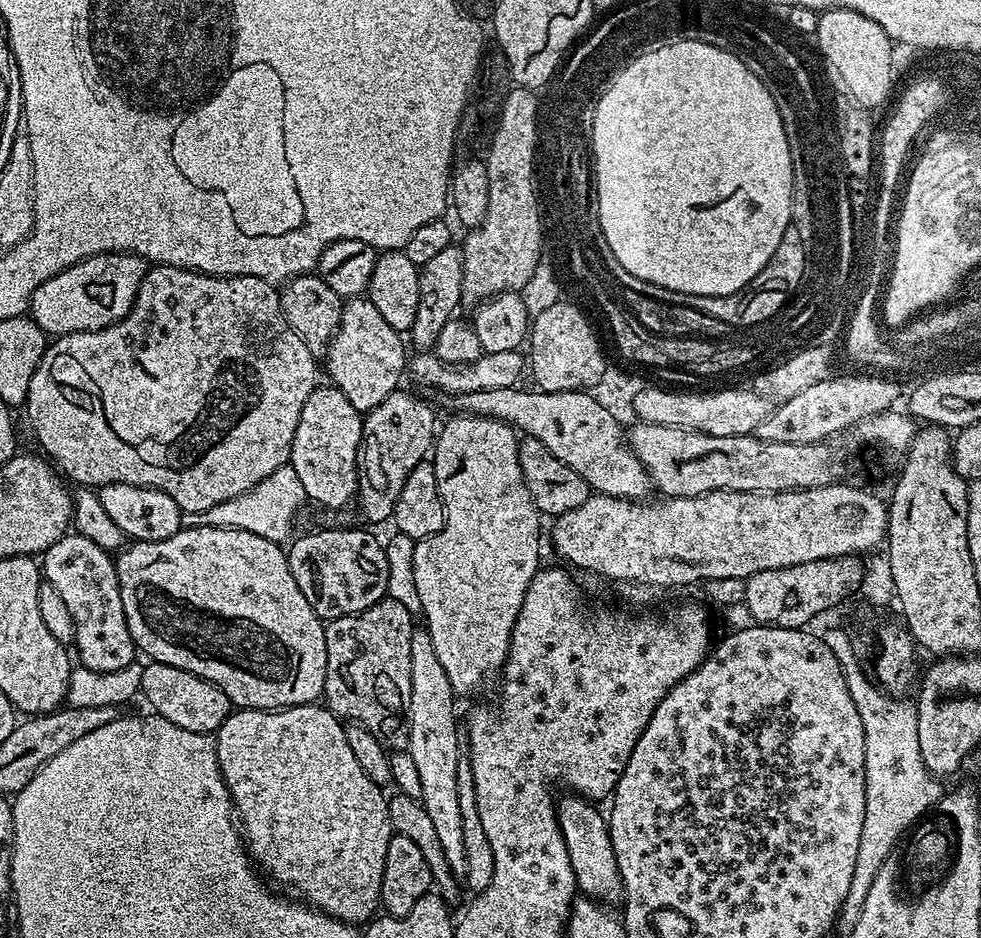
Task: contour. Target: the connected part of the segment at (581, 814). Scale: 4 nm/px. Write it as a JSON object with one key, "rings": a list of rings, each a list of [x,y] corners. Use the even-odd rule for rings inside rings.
{"rings":[[[567,794],[555,801],[556,821],[566,842],[566,854],[570,854],[570,866],[574,870],[576,887],[587,899],[597,902],[619,901],[624,895],[624,883],[618,870],[614,846],[610,842],[608,821],[593,801],[575,794]]]}

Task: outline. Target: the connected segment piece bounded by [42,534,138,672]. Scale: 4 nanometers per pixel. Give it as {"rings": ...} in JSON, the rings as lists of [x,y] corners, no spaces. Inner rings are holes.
{"rings":[[[65,534],[42,554],[42,576],[66,602],[70,618],[74,618],[74,652],[80,655],[79,667],[109,672],[122,670],[137,659],[138,649],[126,626],[126,610],[122,610],[122,590],[116,573],[116,561],[103,552],[90,538]]]}

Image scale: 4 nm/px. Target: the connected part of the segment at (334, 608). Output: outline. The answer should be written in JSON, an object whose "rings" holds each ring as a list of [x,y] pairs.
{"rings":[[[324,528],[321,532],[297,535],[286,555],[290,574],[298,582],[298,590],[306,594],[306,602],[327,622],[343,616],[357,616],[388,594],[388,567],[384,544],[360,528]]]}

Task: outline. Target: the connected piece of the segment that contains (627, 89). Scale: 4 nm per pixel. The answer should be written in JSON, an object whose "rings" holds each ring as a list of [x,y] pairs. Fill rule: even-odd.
{"rings":[[[691,44],[689,46],[678,46],[677,48],[663,49],[656,56],[646,56],[640,60],[640,64],[632,64],[628,72],[623,72],[620,80],[612,83],[612,89],[606,90],[604,101],[598,102],[597,115],[597,159],[594,162],[594,203],[597,210],[597,218],[600,220],[602,233],[610,244],[610,250],[614,252],[620,268],[625,273],[635,274],[642,282],[654,282],[654,286],[662,286],[669,294],[690,294],[691,296],[729,296],[735,292],[740,292],[750,281],[770,262],[774,250],[778,250],[778,242],[782,242],[782,234],[786,234],[787,224],[791,220],[793,193],[793,170],[791,148],[788,145],[786,130],[779,108],[775,104],[774,98],[770,94],[767,86],[755,76],[747,66],[735,56],[734,53],[719,49],[718,46],[699,46]]]}

